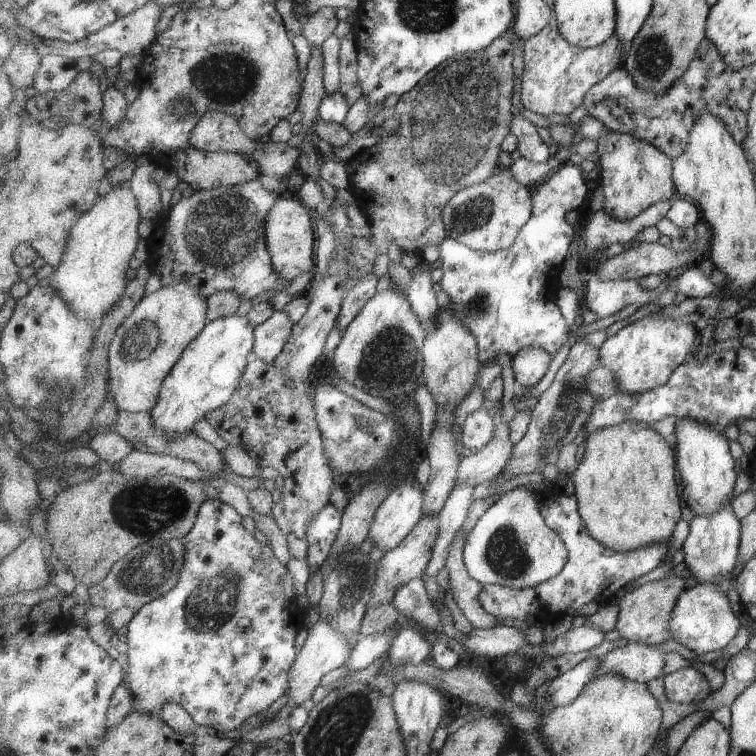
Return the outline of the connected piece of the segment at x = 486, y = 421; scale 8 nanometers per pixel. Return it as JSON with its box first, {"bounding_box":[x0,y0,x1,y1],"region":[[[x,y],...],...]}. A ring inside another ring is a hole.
{"bounding_box":[461,408,497,451],"region":[[[479,408],[469,415],[462,426],[461,442],[471,451],[481,451],[490,444],[497,433],[495,418],[484,408]]]}

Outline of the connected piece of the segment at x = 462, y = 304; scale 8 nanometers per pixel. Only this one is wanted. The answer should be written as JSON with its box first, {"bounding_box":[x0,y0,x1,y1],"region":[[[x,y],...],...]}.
{"bounding_box":[438,161,592,364],"region":[[[564,161],[555,171],[549,174],[545,182],[536,189],[534,194],[534,211],[527,225],[518,236],[518,240],[509,249],[498,252],[482,252],[463,245],[456,239],[447,238],[440,246],[440,258],[443,278],[438,286],[455,302],[455,316],[461,320],[477,338],[479,344],[479,361],[482,364],[510,363],[523,348],[527,346],[539,346],[545,348],[551,354],[557,354],[569,340],[571,328],[565,322],[565,316],[555,305],[555,298],[561,288],[559,279],[567,260],[567,250],[573,237],[577,237],[576,225],[567,222],[567,212],[582,210],[587,194],[592,186],[589,183],[589,175],[585,174],[581,167],[573,166]]]}

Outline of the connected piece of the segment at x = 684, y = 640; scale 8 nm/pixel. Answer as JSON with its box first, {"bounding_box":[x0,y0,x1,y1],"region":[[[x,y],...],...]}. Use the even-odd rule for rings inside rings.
{"bounding_box":[670,584,742,655],"region":[[[697,584],[687,589],[675,606],[670,623],[672,640],[680,643],[696,655],[723,651],[739,635],[742,625],[729,606],[729,598],[723,587]]]}

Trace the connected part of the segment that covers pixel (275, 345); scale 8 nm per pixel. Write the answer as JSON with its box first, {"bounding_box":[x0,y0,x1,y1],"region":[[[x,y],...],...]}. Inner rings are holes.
{"bounding_box":[252,310,295,362],"region":[[[275,310],[275,314],[256,328],[256,344],[252,356],[266,362],[275,361],[283,352],[293,332],[295,322],[285,310]]]}

